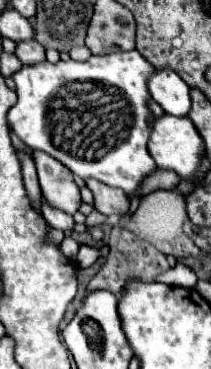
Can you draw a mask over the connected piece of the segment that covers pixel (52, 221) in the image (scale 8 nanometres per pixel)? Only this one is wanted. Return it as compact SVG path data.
M43 202L43 218L47 220L49 226L57 228L57 230L63 230L63 232L75 232L75 220L73 216L61 212L61 210L53 210L49 204Z

